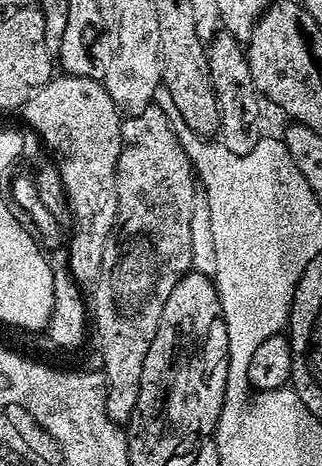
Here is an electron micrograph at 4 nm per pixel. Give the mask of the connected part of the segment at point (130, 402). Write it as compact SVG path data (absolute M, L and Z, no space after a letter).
M150 106L122 119L121 153L117 159L117 220L105 241L101 269L91 285L91 328L95 336L97 332L97 344L101 347L105 413L118 426L128 425L135 410L135 402L139 402L143 358L147 358L155 330L159 330L159 318L163 318L163 302L167 302L167 294L171 294L178 280L193 267L190 225L193 204L199 196L198 187L196 190L193 186L193 163L181 145L178 129L173 129L174 121L170 113L157 107Z

